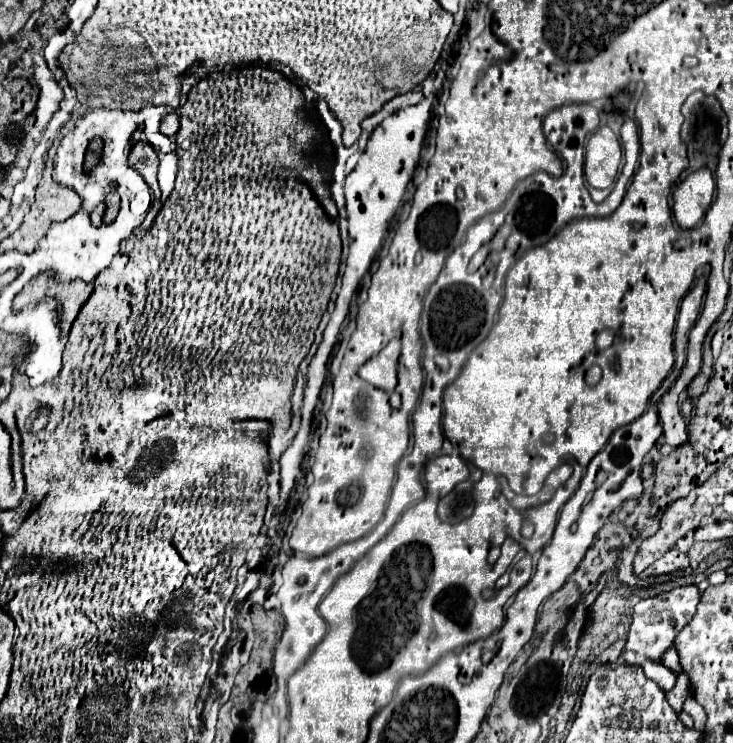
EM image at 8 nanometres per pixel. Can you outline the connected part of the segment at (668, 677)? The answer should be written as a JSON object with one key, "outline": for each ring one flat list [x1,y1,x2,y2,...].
{"outline":[[660,662,660,672,656,670,656,682,660,682,660,686,668,692,668,690,672,690,674,688,674,684,676,684,676,674,670,670,670,668,666,668,662,662]]}

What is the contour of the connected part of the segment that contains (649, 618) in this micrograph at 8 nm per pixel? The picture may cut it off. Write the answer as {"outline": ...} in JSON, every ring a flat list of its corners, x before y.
{"outline":[[692,584,692,586,680,586,650,598,640,600,634,606,634,614,632,614,632,626,628,632,628,640,626,640,626,648,634,650,634,652,642,652,652,660,660,660,664,650,674,642,676,634,692,620,696,606,700,602,700,590]]}

